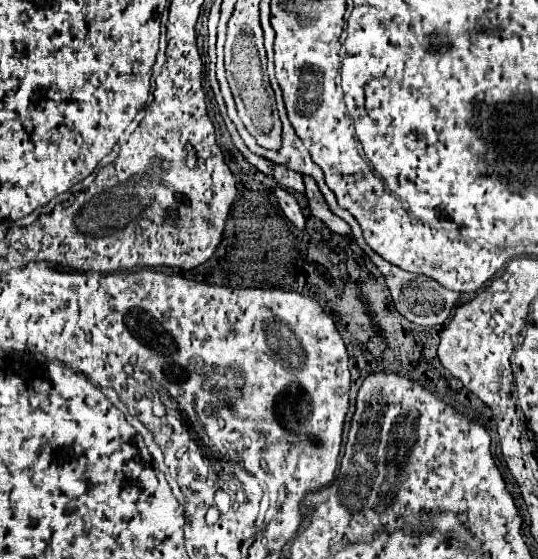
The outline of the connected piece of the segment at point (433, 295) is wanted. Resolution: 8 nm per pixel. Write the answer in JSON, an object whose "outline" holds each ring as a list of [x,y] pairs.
{"outline":[[[372,253],[370,259],[380,269],[380,273],[384,275],[386,285],[388,285],[390,295],[392,295],[392,301],[394,301],[394,307],[400,315],[404,315],[410,323],[416,323],[416,325],[444,325],[446,323],[446,319],[452,315],[452,309],[454,309],[456,299],[458,299],[456,291],[444,289],[438,281],[434,281],[430,277],[406,273],[400,267],[390,265],[388,261],[384,261],[376,253]]]}

